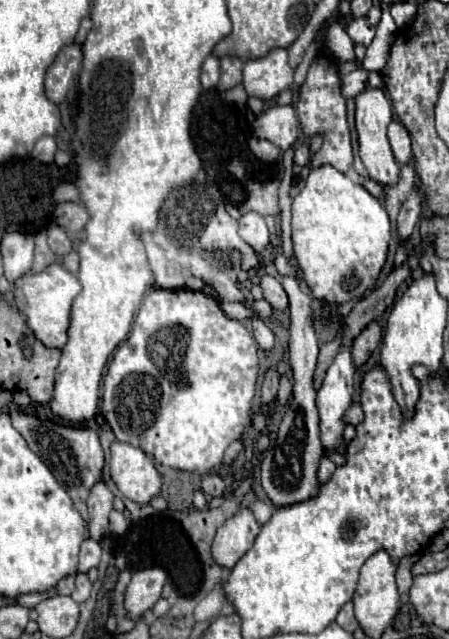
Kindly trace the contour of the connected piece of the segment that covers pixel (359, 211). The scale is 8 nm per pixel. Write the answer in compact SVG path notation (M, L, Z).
M332 166L310 168L306 186L292 204L292 242L312 296L330 304L344 304L374 288L388 254L390 218L376 196L342 172Z

